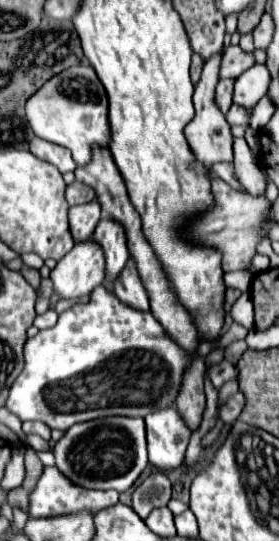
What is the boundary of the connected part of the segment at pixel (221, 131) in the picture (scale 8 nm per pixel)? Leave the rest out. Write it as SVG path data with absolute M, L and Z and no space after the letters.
M215 56L215 60L209 60L205 66L203 66L203 72L201 72L201 80L197 82L195 86L195 94L193 94L193 104L195 104L195 118L185 126L185 136L187 136L187 142L189 142L189 148L195 156L195 164L203 166L211 178L211 166L215 162L229 162L233 160L233 136L231 136L231 130L229 130L229 124L225 120L225 116L219 112L219 108L215 106L213 102L213 96L215 96L215 86L217 86L217 80L215 80L215 72L219 70L219 56Z

